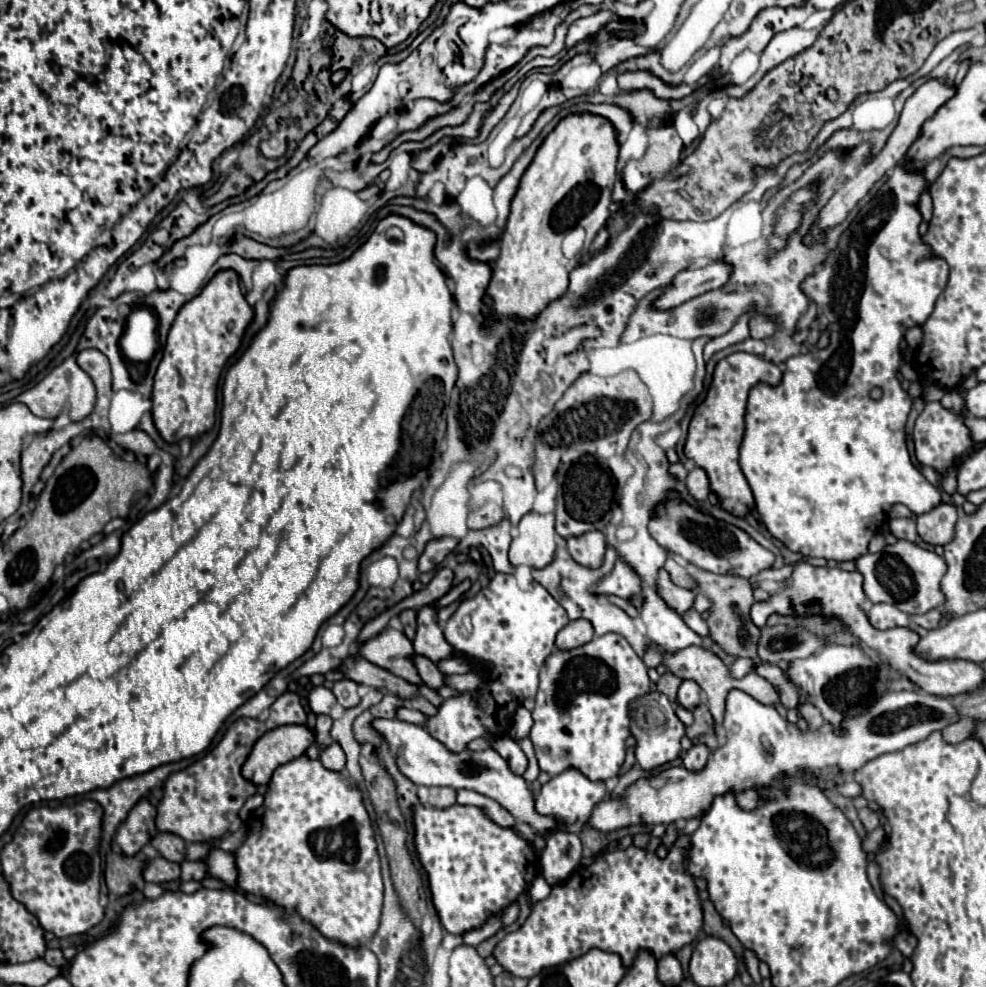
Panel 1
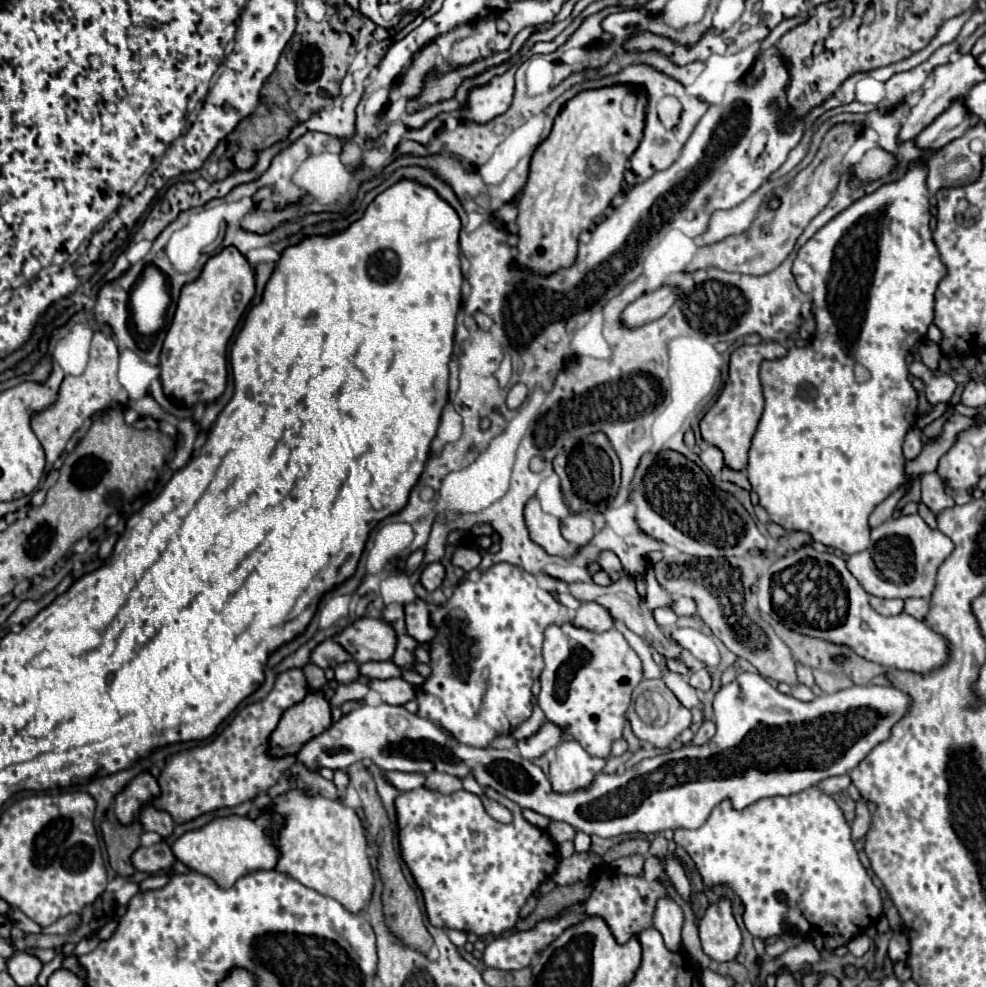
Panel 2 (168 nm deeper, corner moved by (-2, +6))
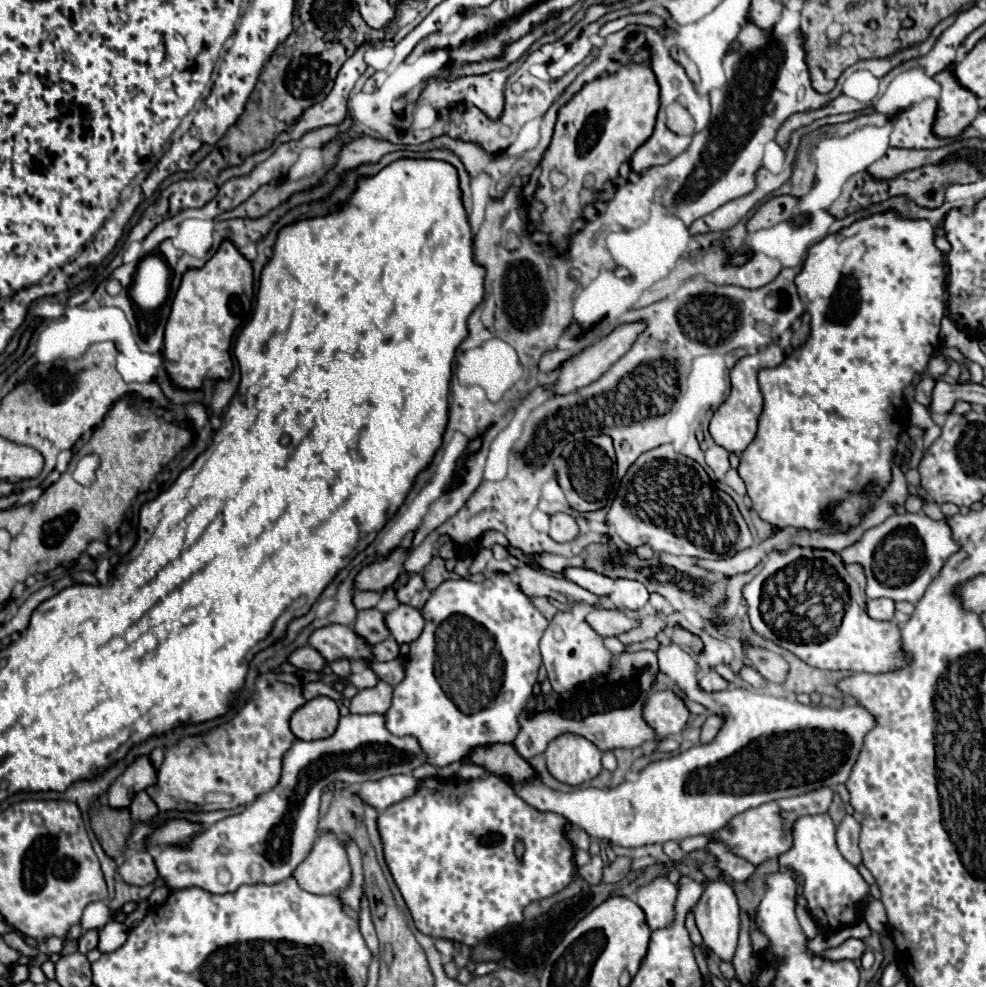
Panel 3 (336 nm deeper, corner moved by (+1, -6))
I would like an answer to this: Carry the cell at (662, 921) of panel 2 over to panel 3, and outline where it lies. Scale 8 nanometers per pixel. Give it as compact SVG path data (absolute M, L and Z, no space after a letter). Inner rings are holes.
M658 877L646 887L640 887L636 891L632 899L644 911L650 931L672 925L672 919L676 917L676 911L674 911L676 895L678 895L678 889L668 881L668 877Z

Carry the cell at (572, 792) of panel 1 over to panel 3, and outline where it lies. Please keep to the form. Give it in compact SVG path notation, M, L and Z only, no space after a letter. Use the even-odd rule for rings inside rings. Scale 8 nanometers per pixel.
M566 733L556 737L544 751L548 771L554 779L578 787L602 771L600 749L584 737Z

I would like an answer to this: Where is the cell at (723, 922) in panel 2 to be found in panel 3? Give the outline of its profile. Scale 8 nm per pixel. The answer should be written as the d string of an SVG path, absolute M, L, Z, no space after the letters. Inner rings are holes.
M718 881L708 883L708 887L702 893L698 905L694 907L696 927L700 929L704 947L708 947L708 951L712 955L720 957L722 961L732 961L732 957L734 957L736 943L738 943L738 931L740 931L738 913L740 913L740 909L738 909L738 901L736 901L736 895L734 895L732 887L726 885L726 883L718 883Z

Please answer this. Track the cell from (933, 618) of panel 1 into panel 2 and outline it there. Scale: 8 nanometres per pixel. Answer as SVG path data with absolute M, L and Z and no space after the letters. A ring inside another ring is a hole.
M909 597L909 599L905 601L903 611L905 611L907 615L915 617L915 619L923 619L923 617L927 615L927 611L929 611L929 603L927 603L927 599L915 599L915 597Z

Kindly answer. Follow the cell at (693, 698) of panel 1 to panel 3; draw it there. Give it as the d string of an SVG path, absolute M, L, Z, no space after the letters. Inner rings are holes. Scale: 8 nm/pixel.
M708 671L706 675L702 675L698 683L700 683L700 689L704 689L704 691L722 691L728 687L728 683L714 671Z

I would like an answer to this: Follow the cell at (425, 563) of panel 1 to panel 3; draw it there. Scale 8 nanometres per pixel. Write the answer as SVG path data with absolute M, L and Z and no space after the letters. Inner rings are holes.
M360 591L354 595L354 605L356 609L370 609L370 607L376 607L376 603L380 601L384 591Z

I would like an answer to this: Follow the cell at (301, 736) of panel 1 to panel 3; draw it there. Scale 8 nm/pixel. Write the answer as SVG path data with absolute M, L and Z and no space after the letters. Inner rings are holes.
M316 697L294 711L290 731L296 739L316 741L332 735L338 725L338 707L330 697Z

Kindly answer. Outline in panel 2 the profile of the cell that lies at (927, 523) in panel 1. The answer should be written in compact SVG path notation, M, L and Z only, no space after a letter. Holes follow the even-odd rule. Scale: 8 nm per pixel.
M925 473L921 477L921 499L923 503L933 511L939 513L947 507L953 507L955 501L951 495L947 495L943 481L939 479L937 473Z

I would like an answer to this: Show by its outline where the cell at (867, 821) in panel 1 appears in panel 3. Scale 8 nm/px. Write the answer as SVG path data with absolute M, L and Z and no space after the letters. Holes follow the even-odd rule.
M846 815L844 821L838 825L836 841L838 841L838 849L842 857L852 865L858 865L862 859L860 849L858 849L858 835L860 835L858 821L852 815Z

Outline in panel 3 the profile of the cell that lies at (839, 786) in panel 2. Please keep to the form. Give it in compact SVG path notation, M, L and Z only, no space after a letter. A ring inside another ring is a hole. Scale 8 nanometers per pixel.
M822 787L820 791L810 791L808 795L800 795L800 797L788 797L788 799L776 799L772 803L764 803L756 809L748 809L740 815L736 815L724 829L712 833L712 835L698 835L698 837L690 837L690 839L684 839L680 841L680 849L684 853L690 853L690 851L696 851L696 849L702 849L706 847L706 843L716 837L724 843L730 845L730 849L748 859L750 863L754 865L760 865L768 859L776 859L778 855L786 853L792 845L792 835L790 835L790 827L792 827L792 821L796 817L802 817L802 815L816 815L816 813L826 813L830 803L832 803L832 797L834 797L834 791L830 787Z

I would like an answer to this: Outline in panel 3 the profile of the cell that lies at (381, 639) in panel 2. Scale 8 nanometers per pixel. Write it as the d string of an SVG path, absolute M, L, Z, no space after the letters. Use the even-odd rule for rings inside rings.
M328 625L322 629L316 629L310 635L310 645L322 653L322 657L332 663L338 659L348 659L348 661L368 661L372 663L372 647L356 635L350 627L344 625Z

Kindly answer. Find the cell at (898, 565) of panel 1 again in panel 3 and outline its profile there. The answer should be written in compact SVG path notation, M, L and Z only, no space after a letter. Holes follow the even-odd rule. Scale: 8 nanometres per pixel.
M894 513L878 527L868 529L858 543L840 551L840 557L844 563L860 563L864 567L868 599L888 597L892 601L918 603L946 559L958 551L950 535L950 527L944 519L934 521L924 513Z

